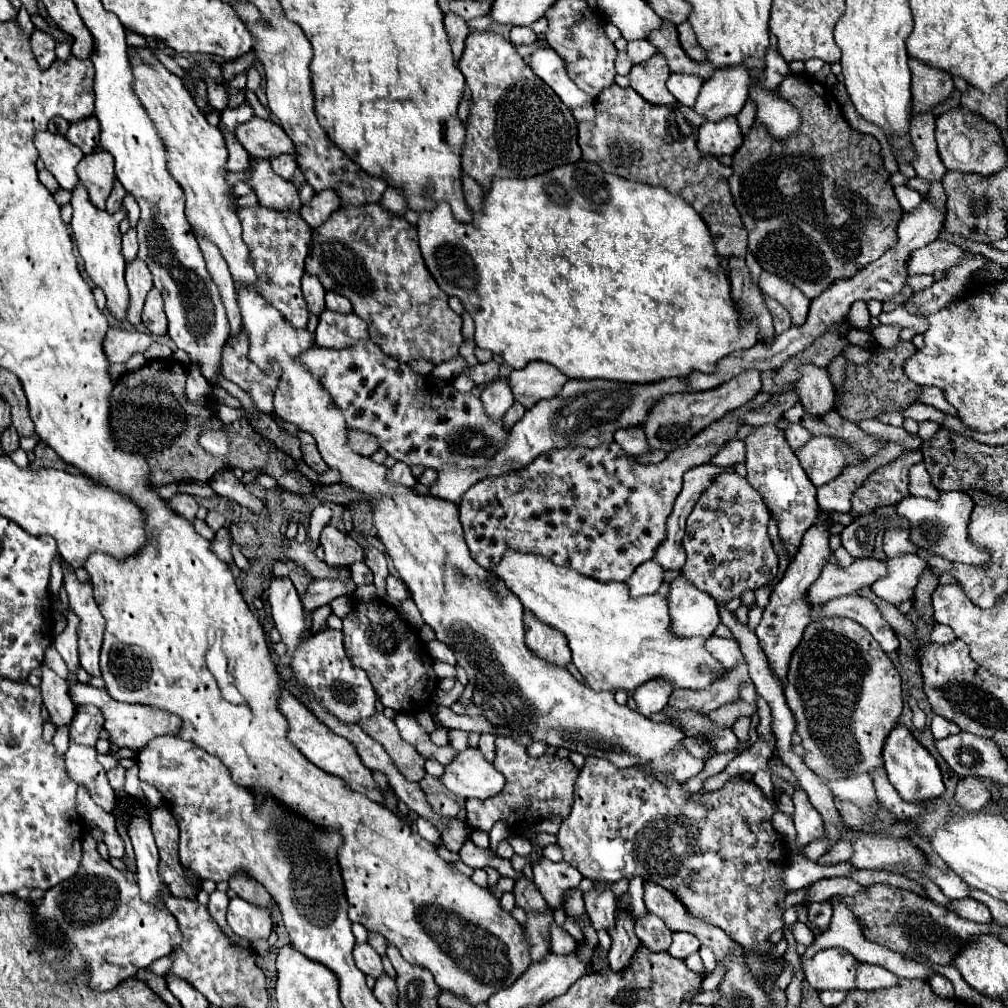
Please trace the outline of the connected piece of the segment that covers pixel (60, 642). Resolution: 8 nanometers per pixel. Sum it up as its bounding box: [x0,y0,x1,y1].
[54,611,78,675]

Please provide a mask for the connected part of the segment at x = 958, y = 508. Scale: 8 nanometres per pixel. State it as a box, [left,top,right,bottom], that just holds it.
[896,491,990,567]

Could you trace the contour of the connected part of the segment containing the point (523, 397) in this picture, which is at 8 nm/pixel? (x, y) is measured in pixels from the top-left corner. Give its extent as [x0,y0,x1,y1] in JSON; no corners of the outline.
[510,361,568,409]

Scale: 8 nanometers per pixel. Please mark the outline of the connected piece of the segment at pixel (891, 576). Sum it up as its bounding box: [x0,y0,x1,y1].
[870,555,926,607]

